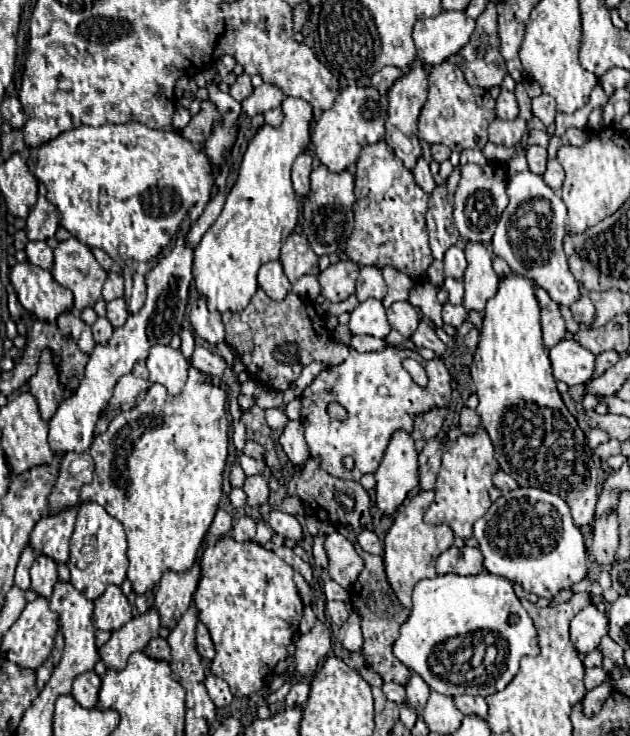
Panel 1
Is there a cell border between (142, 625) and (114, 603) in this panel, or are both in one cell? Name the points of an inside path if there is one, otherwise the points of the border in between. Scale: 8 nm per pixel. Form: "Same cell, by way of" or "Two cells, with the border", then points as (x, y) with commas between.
Two cells, with the border (111, 633), (123, 628), (123, 626), (125, 626), (125, 624), (127, 624), (129, 620), (132, 620), (132, 617), (134, 615)

